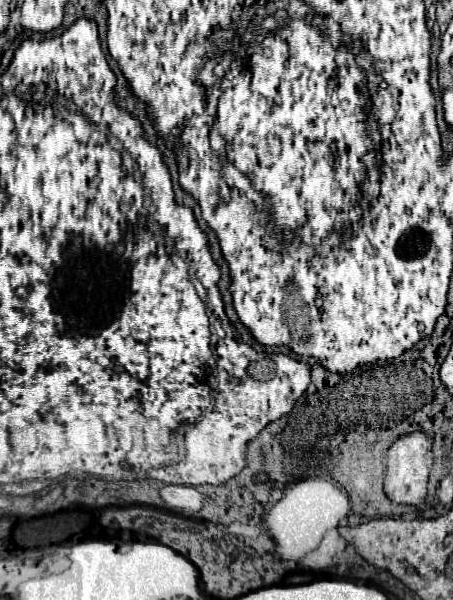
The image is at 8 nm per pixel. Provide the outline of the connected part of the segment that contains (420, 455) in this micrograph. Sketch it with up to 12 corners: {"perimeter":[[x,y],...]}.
{"perimeter":[[423,431],[399,437],[387,453],[385,493],[421,505],[433,467]]}

